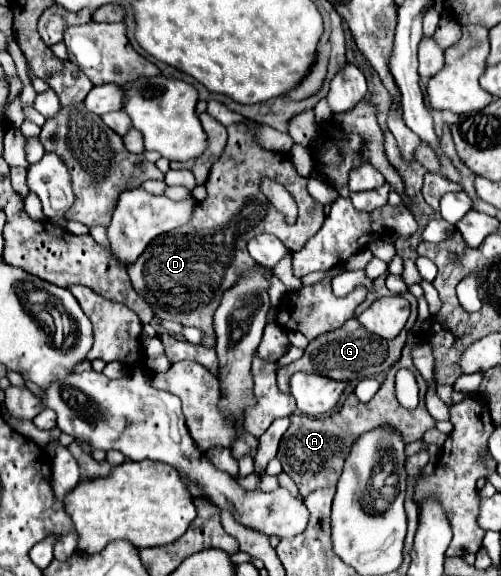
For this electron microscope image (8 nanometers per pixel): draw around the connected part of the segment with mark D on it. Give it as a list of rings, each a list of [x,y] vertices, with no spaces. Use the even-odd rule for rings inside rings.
[[[246,124],[228,126],[228,146],[222,152],[220,160],[211,168],[208,182],[206,182],[206,190],[208,194],[206,200],[198,204],[194,218],[186,226],[174,230],[172,234],[162,234],[160,238],[156,238],[148,246],[148,250],[144,250],[144,254],[136,260],[136,264],[128,266],[128,276],[132,280],[134,290],[148,302],[148,306],[152,306],[154,316],[160,320],[172,320],[172,322],[178,322],[182,326],[194,326],[194,328],[202,330],[202,334],[204,334],[202,346],[212,344],[212,312],[216,310],[222,294],[248,268],[254,266],[254,260],[250,258],[250,254],[246,250],[248,240],[252,236],[270,232],[280,240],[288,240],[290,250],[300,250],[308,242],[308,238],[312,238],[324,224],[324,206],[308,194],[308,178],[304,178],[296,172],[296,168],[292,166],[292,162],[286,154],[280,156],[278,152],[264,150],[256,142],[254,134],[250,132],[250,128]],[[264,178],[272,178],[272,180],[284,184],[284,188],[288,188],[288,192],[296,200],[298,218],[294,224],[284,222],[284,216],[262,194],[260,182]]]

